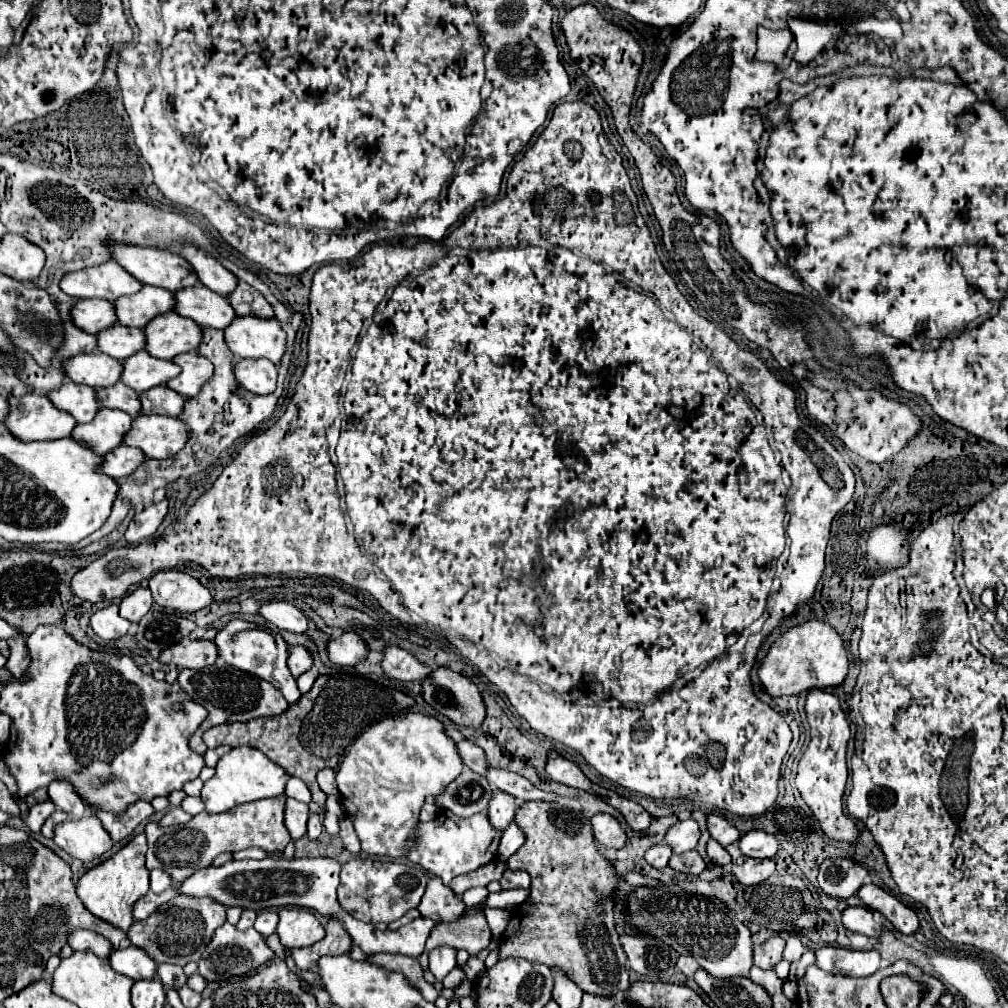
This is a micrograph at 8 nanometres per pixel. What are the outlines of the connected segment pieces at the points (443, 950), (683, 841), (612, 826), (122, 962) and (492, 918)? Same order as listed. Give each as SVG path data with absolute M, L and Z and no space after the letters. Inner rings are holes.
M435 947L429 953L429 969L431 973L441 981L453 967L455 967L455 957L457 949L455 947Z
M687 819L687 821L675 823L675 825L667 831L665 841L667 841L667 845L673 849L673 853L683 853L683 851L695 849L699 837L701 837L701 831L699 831L697 821Z
M597 813L591 817L591 825L595 829L595 839L605 849L621 849L625 845L625 831L613 815Z
M129 945L127 949L113 949L111 957L107 957L111 967L121 973L127 975L135 981L139 979L151 979L155 977L155 961L151 961L151 957L147 957L147 953L143 953L143 949L135 949L133 945Z
M487 907L485 909L485 917L487 917L487 923L491 927L493 939L501 939L503 929L505 929L505 925L509 921L509 913L505 909L491 909L491 907Z

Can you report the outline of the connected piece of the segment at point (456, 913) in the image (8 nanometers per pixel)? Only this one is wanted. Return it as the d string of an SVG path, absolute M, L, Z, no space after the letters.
M433 877L429 879L423 901L417 905L417 909L421 917L433 919L437 923L447 923L459 919L467 911L467 905L459 895L455 895L447 885L443 885L439 877Z

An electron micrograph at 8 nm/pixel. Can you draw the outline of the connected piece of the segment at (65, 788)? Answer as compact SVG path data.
M51 781L49 799L71 817L85 815L85 801L75 793L75 787L71 787L69 781Z

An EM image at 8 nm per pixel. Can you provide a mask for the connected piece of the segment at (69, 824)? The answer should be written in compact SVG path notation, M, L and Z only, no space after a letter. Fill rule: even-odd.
M87 815L79 821L69 819L55 825L53 841L57 847L61 847L63 851L81 861L91 861L95 857L101 857L105 851L113 847L109 833L103 829L99 821L95 821L93 815Z

